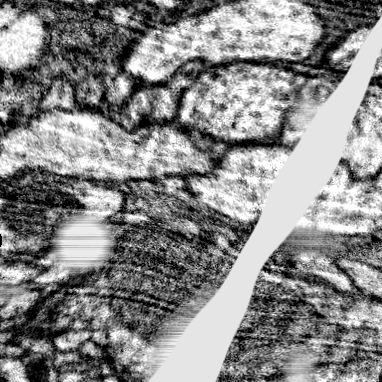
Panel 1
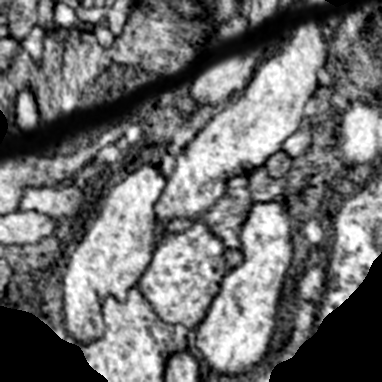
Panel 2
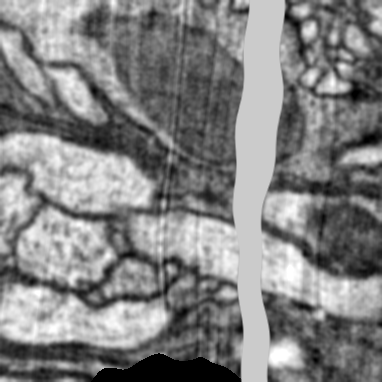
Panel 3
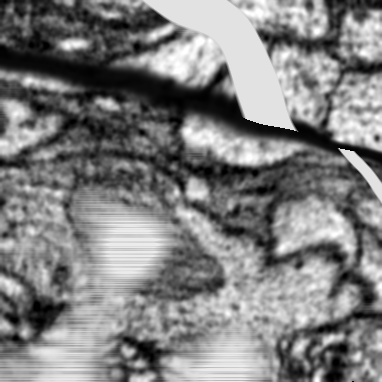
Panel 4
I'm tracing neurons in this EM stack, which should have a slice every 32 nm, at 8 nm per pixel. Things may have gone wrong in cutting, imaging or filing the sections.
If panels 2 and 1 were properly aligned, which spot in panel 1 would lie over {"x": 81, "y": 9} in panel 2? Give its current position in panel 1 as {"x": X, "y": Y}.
{"x": 97, "y": 377}

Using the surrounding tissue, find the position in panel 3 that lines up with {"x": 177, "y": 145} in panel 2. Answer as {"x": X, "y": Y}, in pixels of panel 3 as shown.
{"x": 179, "y": 202}

